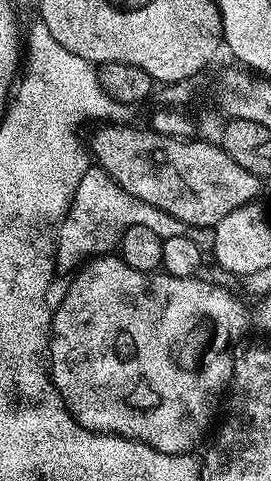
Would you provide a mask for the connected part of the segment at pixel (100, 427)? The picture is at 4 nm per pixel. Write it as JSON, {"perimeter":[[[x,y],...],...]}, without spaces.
{"perimeter":[[[97,255],[86,260],[76,270],[77,278],[69,285],[65,298],[56,302],[51,313],[51,336],[47,350],[47,361],[51,366],[53,386],[61,393],[61,398],[69,406],[69,413],[84,429],[93,433],[107,433],[111,437],[125,437],[129,441],[141,441],[150,445],[155,451],[164,453],[194,452],[193,448],[205,437],[209,424],[213,421],[213,412],[221,401],[221,392],[230,388],[233,379],[235,352],[233,341],[237,341],[251,329],[250,306],[245,306],[235,294],[221,285],[212,285],[209,281],[201,281],[200,276],[176,277],[164,271],[144,273],[135,271],[135,267],[127,267],[117,255]]]}

